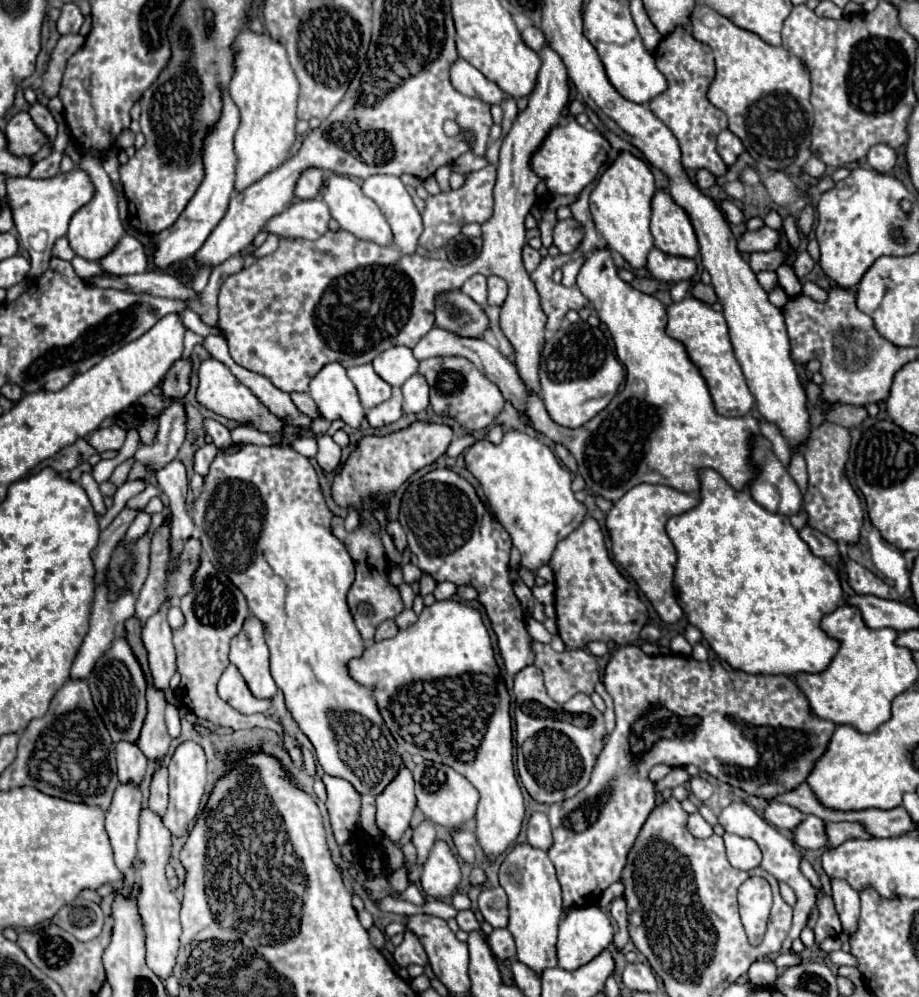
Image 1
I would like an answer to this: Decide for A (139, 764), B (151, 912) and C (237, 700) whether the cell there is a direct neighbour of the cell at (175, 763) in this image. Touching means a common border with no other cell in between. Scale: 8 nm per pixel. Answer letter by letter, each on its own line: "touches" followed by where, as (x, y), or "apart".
A: apart
B: touches (166, 826)
C: apart

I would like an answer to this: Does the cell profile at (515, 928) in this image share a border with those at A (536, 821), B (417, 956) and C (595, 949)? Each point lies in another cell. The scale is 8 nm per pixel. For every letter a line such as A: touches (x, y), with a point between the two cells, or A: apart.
A: touches (535, 847)
B: apart
C: touches (556, 942)

